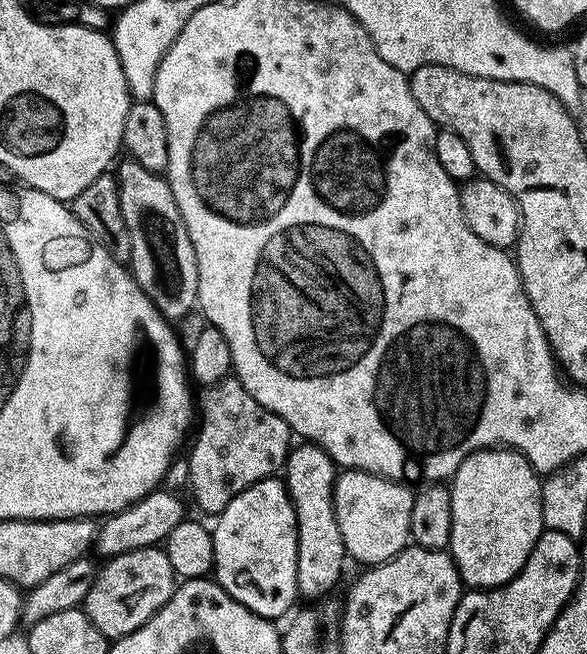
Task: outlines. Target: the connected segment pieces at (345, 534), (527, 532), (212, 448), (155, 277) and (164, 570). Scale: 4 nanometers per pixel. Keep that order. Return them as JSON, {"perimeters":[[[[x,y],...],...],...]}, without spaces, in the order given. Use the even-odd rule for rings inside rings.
{"perimeters":[[[[344,470],[337,475],[332,493],[338,530],[342,530],[342,542],[348,556],[364,564],[360,566],[381,564],[409,547],[410,506],[414,499],[413,489],[409,485],[369,472]]],[[[497,446],[470,454],[450,481],[450,551],[460,579],[469,589],[501,588],[526,566],[530,550],[546,530],[542,518],[541,477],[520,452]]],[[[230,374],[226,379],[219,380],[217,384],[207,385],[201,392],[204,393],[200,396],[200,433],[197,434],[196,441],[192,444],[192,453],[187,453],[186,456],[188,462],[188,488],[190,493],[192,492],[193,498],[196,499],[197,506],[202,511],[209,512],[209,517],[215,518],[220,515],[222,510],[226,510],[226,506],[230,506],[230,502],[234,502],[234,498],[238,498],[238,494],[242,494],[242,490],[254,486],[254,482],[262,482],[275,477],[283,469],[288,459],[288,453],[294,444],[294,433],[285,420],[278,418],[278,414],[266,410],[266,406],[259,404],[254,398],[254,394],[250,394],[250,390],[246,390],[246,386],[242,386],[242,382],[237,380],[235,375]]],[[[122,160],[118,179],[122,218],[126,218],[126,230],[130,230],[131,274],[165,320],[177,322],[197,307],[198,298],[198,258],[190,234],[186,234],[186,222],[182,222],[178,202],[174,202],[174,194],[161,173],[146,170],[137,160]]],[[[160,546],[122,552],[105,564],[108,565],[105,568],[103,565],[96,573],[96,581],[90,586],[90,594],[86,594],[82,611],[109,638],[119,638],[138,630],[159,608],[166,606],[178,587],[176,571]]]]}

